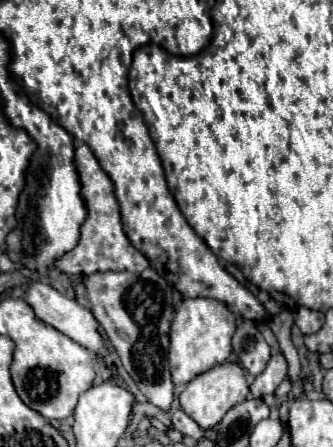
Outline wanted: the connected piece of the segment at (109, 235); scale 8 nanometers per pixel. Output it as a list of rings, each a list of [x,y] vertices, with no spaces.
[[[79,142],[75,146],[75,170],[79,174],[79,184],[81,184],[81,196],[85,200],[87,208],[87,220],[81,224],[81,236],[77,246],[63,254],[61,258],[55,260],[55,270],[65,272],[65,274],[93,274],[93,272],[121,272],[121,270],[131,270],[131,272],[143,272],[149,262],[141,252],[137,252],[123,228],[121,228],[121,214],[119,214],[119,204],[113,194],[113,184],[109,176],[101,170],[97,158],[89,150],[87,144]]]

